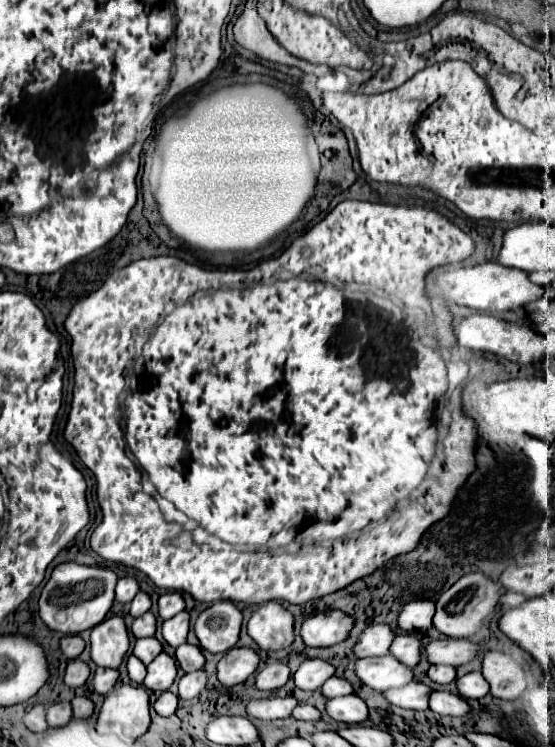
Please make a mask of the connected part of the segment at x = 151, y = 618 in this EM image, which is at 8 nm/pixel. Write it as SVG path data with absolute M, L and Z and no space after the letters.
M151 611L141 615L141 617L137 617L133 621L133 627L131 627L135 637L153 637L155 629L157 629L157 619L155 619L155 615Z

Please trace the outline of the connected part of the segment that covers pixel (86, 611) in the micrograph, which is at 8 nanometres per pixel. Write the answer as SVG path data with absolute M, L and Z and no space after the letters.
M61 563L53 569L39 597L39 615L53 631L73 635L93 629L105 619L113 605L117 575L107 567L87 567L79 563Z

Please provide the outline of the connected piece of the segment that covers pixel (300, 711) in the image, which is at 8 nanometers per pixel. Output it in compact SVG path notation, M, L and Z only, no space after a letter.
M301 703L295 711L293 711L295 719L303 719L303 721L321 721L321 711L315 709L313 705L305 705Z

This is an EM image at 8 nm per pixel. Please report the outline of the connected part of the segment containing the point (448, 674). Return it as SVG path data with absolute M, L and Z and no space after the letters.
M431 665L429 669L429 677L435 681L435 683L451 683L455 677L457 677L457 669L451 667L451 665Z

